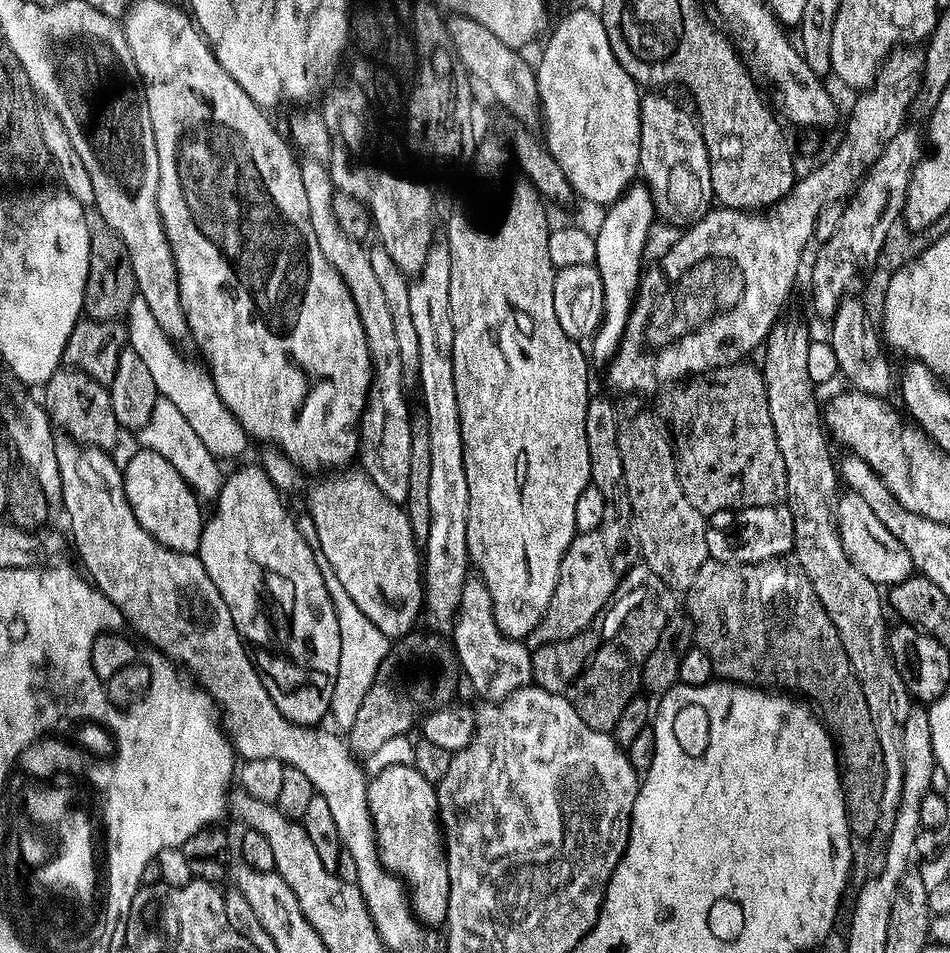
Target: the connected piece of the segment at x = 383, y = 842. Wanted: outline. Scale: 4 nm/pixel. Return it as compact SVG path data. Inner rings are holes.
M411 764L386 766L386 770L368 780L368 809L376 831L376 847L380 849L380 861L394 876L404 881L412 902L412 913L421 925L443 925L448 919L448 899L450 898L450 874L448 873L448 853L442 825L440 807L436 797L436 785L432 784Z

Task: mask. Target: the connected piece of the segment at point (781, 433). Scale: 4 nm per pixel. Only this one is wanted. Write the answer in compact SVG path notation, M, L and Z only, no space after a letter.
M785 319L783 322L776 323L775 326L772 327L771 332L768 333L768 339L762 348L762 353L764 352L764 364L762 363L762 371L764 373L764 384L768 388L768 405L770 406L770 422L774 422L774 434L776 435L776 441L778 442L778 450L782 454L782 462L786 466L786 490L788 491L788 498L786 501L786 506L790 510L790 514L794 518L794 559L795 559L796 563L799 564L801 570L803 570L804 573L806 574L806 578L810 578L810 586L814 586L814 594L818 594L818 598L822 602L822 606L826 610L826 614L830 614L830 622L834 622L834 626L836 627L836 629L838 630L838 634L842 638L842 646L844 647L844 649L846 650L846 654L850 658L850 666L854 666L854 674L856 675L856 677L858 678L858 682L862 686L862 694L866 694L866 706L870 706L870 718L874 718L874 730L878 730L878 746L882 746L882 762L884 763L884 785L882 786L882 802L880 803L880 819L877 820L877 822L876 822L876 832L880 833L880 834L886 834L894 826L894 818L896 817L896 811L898 810L898 806L900 805L900 799L902 798L902 774L904 773L904 763L902 762L902 742L903 742L902 734L903 734L903 731L906 730L906 718L910 714L910 710L912 709L912 707L914 707L914 701L913 701L912 697L908 695L906 686L902 682L902 678L900 677L900 675L898 674L898 670L894 666L894 662L892 661L892 655L890 654L890 650L888 649L888 633L890 631L890 628L889 628L889 625L887 625L887 626L884 625L884 610L886 611L886 608L885 608L884 604L883 604L883 606L880 605L881 589L877 586L877 584L874 583L873 580L871 580L870 578L866 578L866 574L862 574L862 570L858 570L857 568L854 567L854 565L852 564L852 559L850 557L848 557L848 555L846 554L846 550L842 546L842 538L840 537L840 535L838 534L838 530L836 529L836 514L834 511L834 505L838 499L838 491L836 492L836 484L837 484L837 488L838 488L838 464L835 459L832 461L832 452L830 449L828 449L828 444L830 445L830 442L829 442L829 439L826 437L825 431L822 429L822 424L821 424L822 416L821 416L821 413L819 412L818 404L817 404L817 408L816 408L816 396L814 393L812 393L812 391L814 391L814 385L813 385L812 379L810 378L810 374L808 373L808 345L810 343L810 335L808 336L807 330L804 329L802 325L795 324L795 322L792 320L788 320L788 321L786 321L786 320L787 319Z

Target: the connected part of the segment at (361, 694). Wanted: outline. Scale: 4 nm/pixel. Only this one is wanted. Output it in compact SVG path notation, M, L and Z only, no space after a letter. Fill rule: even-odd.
M320 560L322 578L326 582L326 590L336 607L338 614L338 634L342 638L342 650L338 654L338 682L334 682L334 694L332 695L332 707L330 709L330 720L337 724L340 730L347 730L354 726L354 714L358 714L358 706L362 706L362 698L366 698L366 690L376 683L378 666L388 657L390 651L390 638L358 610L354 598L346 594L346 586L338 582L330 562Z

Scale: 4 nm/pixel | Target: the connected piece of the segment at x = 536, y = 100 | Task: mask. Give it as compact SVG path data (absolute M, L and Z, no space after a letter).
M452 14L447 17L447 30L451 41L454 42L455 52L460 64L469 72L469 75L479 82L492 94L512 118L518 118L523 125L532 131L537 131L543 123L540 95L535 67L519 53L513 45L502 42L495 37L486 26L470 19L469 16Z

